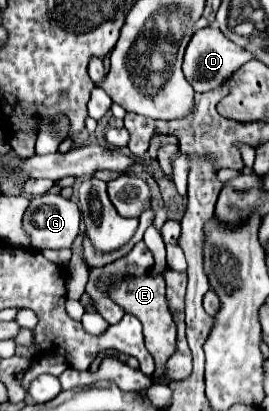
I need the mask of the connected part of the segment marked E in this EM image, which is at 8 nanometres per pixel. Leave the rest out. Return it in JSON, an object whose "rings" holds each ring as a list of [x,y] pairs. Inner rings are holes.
{"rings":[[[164,271],[160,273],[144,273],[144,275],[130,275],[130,277],[122,277],[122,279],[114,279],[112,283],[104,283],[104,281],[96,281],[98,289],[106,291],[108,297],[114,299],[114,303],[118,303],[120,307],[124,307],[126,313],[134,315],[140,319],[142,327],[144,327],[144,343],[148,353],[154,357],[154,373],[152,373],[152,381],[160,383],[164,377],[164,363],[172,357],[172,353],[176,351],[176,325],[172,321],[172,313],[168,309],[166,303],[166,283],[164,283]]]}

